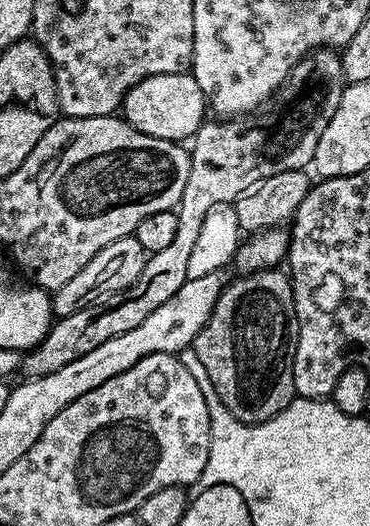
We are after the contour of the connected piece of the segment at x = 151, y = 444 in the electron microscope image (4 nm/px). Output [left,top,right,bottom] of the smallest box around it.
[74,418,162,508]

